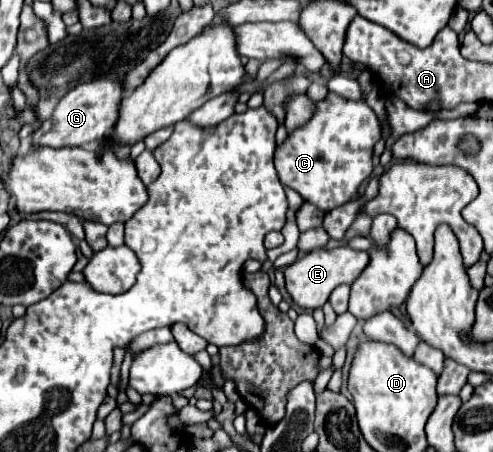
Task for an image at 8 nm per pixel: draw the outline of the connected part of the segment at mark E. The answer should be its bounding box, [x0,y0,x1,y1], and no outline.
[285,246,369,310]

